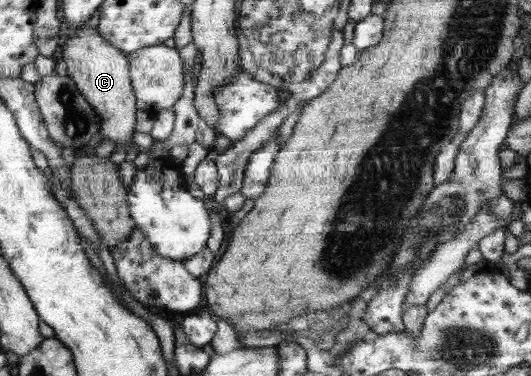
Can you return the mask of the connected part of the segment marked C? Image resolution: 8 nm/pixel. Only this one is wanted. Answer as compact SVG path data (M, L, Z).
M85 26L75 31L63 45L62 59L67 64L67 73L76 83L77 89L93 107L100 118L100 131L115 147L123 146L127 151L136 147L139 152L146 149L132 142L132 133L136 131L136 115L138 111L137 96L134 94L133 80L130 78L129 55L114 47L98 29Z

